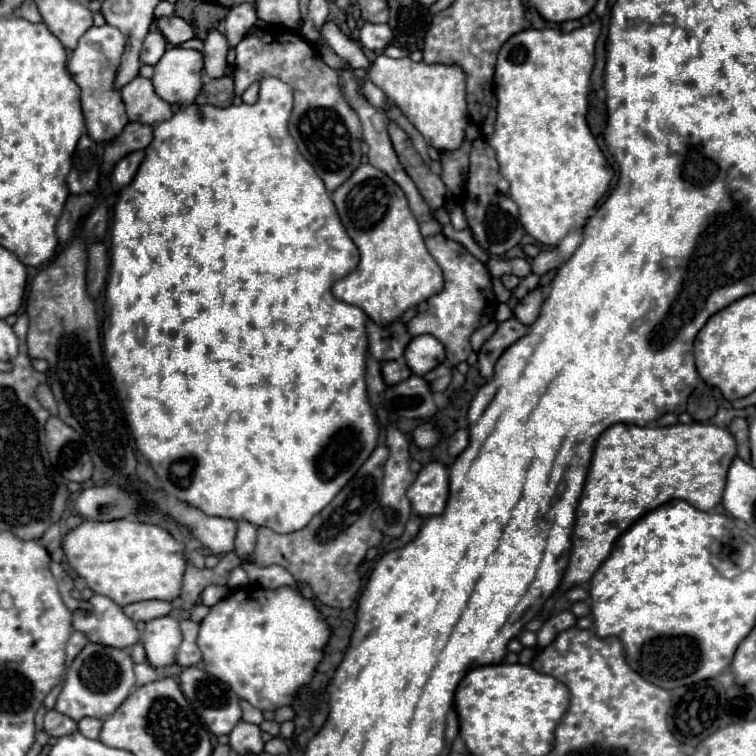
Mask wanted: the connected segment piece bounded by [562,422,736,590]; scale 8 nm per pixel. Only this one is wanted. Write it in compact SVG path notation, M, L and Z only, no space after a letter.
M712 422L640 428L610 426L596 442L592 466L576 508L570 564L562 590L588 582L612 550L614 540L640 516L670 500L686 500L698 510L712 510L722 500L726 472L736 458L736 442L726 428Z

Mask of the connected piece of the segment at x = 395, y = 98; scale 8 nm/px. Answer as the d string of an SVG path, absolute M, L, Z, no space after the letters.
M380 54L368 70L370 80L394 102L402 114L416 126L428 146L440 152L458 150L466 136L468 110L466 110L466 80L458 66L446 64L424 64L404 58L388 58Z

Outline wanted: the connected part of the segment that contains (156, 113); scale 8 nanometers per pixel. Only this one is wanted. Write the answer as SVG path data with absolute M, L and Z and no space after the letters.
M136 76L130 84L122 88L122 100L126 104L126 114L130 122L152 126L172 116L172 106L158 98L152 82L142 76Z

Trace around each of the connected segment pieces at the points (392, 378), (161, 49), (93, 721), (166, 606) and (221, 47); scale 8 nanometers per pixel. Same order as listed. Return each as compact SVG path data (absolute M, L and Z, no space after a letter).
M386 362L386 364L382 364L382 376L384 376L384 382L392 386L392 384L398 384L398 382L410 378L412 372L404 362Z
M152 28L144 40L144 46L140 52L140 62L154 66L164 56L164 52L166 52L166 38L158 30Z
M82 718L78 722L78 730L86 738L94 738L96 740L100 736L100 730L102 730L102 720L98 720L98 718Z
M146 600L146 602L134 602L122 608L132 620L152 620L158 616L168 616L172 612L172 604L164 602L164 600Z
M210 30L208 38L204 40L204 68L210 78L226 76L228 70L226 52L228 52L226 36L222 36L218 30Z

